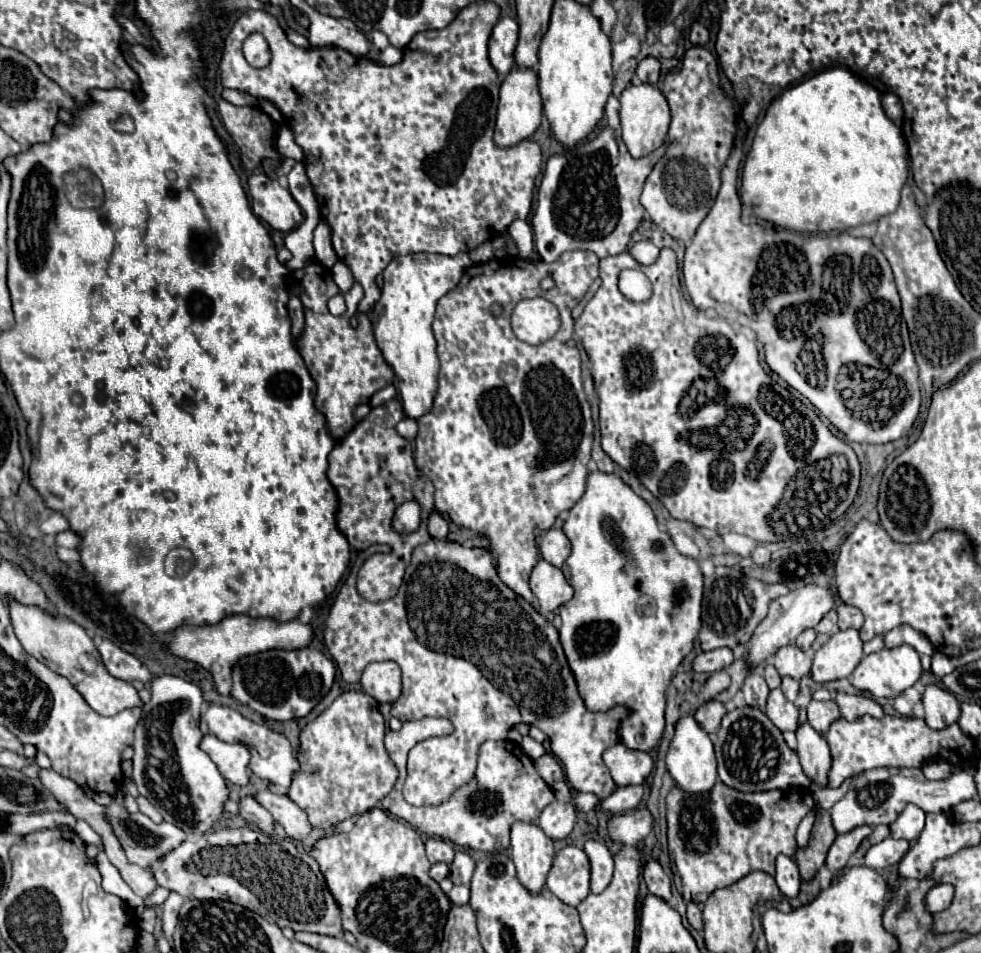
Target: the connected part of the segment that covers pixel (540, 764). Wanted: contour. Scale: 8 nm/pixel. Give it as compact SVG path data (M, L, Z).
M545 753L543 757L539 757L539 761L535 761L535 769L537 769L537 773L543 777L543 781L547 785L553 785L563 775L561 763L553 755L549 755L549 753Z

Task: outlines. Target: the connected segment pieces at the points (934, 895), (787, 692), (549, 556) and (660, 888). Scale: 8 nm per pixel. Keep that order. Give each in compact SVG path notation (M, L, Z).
M935 885L927 891L927 897L925 897L925 905L927 905L927 911L929 913L941 913L943 909L947 909L953 901L953 885Z
M783 677L783 685L781 685L781 691L783 695L787 697L787 701L795 701L797 693L799 693L799 683L791 677Z
M549 529L541 535L539 551L547 563L561 567L571 553L571 543L561 529Z
M647 861L643 865L643 879L647 883L649 893L663 897L663 899L671 899L671 879L669 875L663 871L663 867L659 865L659 861Z

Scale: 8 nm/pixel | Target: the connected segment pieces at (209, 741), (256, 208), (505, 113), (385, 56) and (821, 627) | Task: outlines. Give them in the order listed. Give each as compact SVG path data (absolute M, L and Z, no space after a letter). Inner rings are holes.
M203 737L201 749L215 761L221 775L233 785L249 783L249 759L251 753L241 743L225 743L217 737Z
M263 173L252 174L249 177L249 193L251 193L251 207L253 213L263 219L265 223L269 223L273 229L277 231L291 231L293 227L297 227L301 223L301 209L299 205L287 195L287 189L279 185L277 179L269 179Z
M511 69L511 73L501 83L501 99L497 109L497 125L493 141L501 149L509 149L525 139L529 139L541 125L541 97L537 89L537 75L533 69Z
M389 45L387 49L381 51L381 61L383 61L383 65L397 65L399 61L403 61L403 51Z
M831 609L831 611L815 625L815 631L817 631L817 633L827 633L827 635L833 635L833 633L839 631L839 629L837 629L837 613L835 613L835 609Z

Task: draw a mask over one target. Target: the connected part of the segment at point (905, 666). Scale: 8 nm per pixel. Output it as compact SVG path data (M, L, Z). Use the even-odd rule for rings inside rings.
M899 645L895 649L881 649L879 653L865 655L861 663L855 667L851 673L851 685L859 691L867 691L873 697L887 697L893 699L905 689L913 687L921 677L921 663L919 663L919 653L911 649L909 645Z

